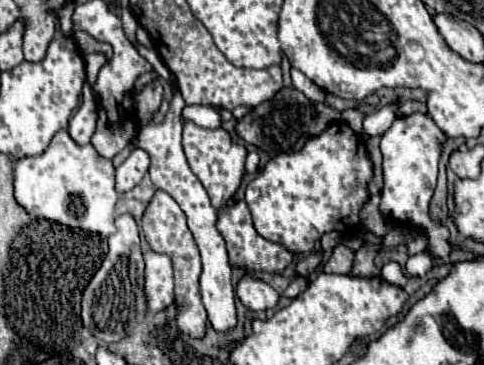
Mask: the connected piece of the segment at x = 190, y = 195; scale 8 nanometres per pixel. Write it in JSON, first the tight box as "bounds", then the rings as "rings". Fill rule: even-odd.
{"bounds":[139,74,237,332],"rings":[[[171,74],[173,80],[173,98],[169,104],[169,112],[165,114],[161,124],[149,124],[145,128],[141,128],[139,132],[139,146],[149,154],[151,158],[151,166],[149,166],[149,176],[151,182],[155,184],[155,188],[161,188],[165,192],[169,192],[177,204],[181,206],[181,210],[187,216],[187,224],[189,230],[193,232],[199,252],[201,252],[201,260],[203,260],[203,274],[201,274],[201,298],[203,298],[203,306],[209,314],[209,322],[217,332],[231,332],[237,326],[237,310],[235,310],[235,290],[233,290],[233,282],[231,282],[231,266],[229,266],[229,256],[227,256],[227,248],[225,248],[225,240],[223,236],[217,232],[215,222],[217,222],[217,210],[211,206],[209,196],[205,192],[205,188],[201,186],[199,178],[189,170],[187,158],[183,154],[181,148],[181,128],[183,128],[183,118],[181,118],[181,110],[185,108],[185,102],[179,94],[179,86],[175,76]]]}

